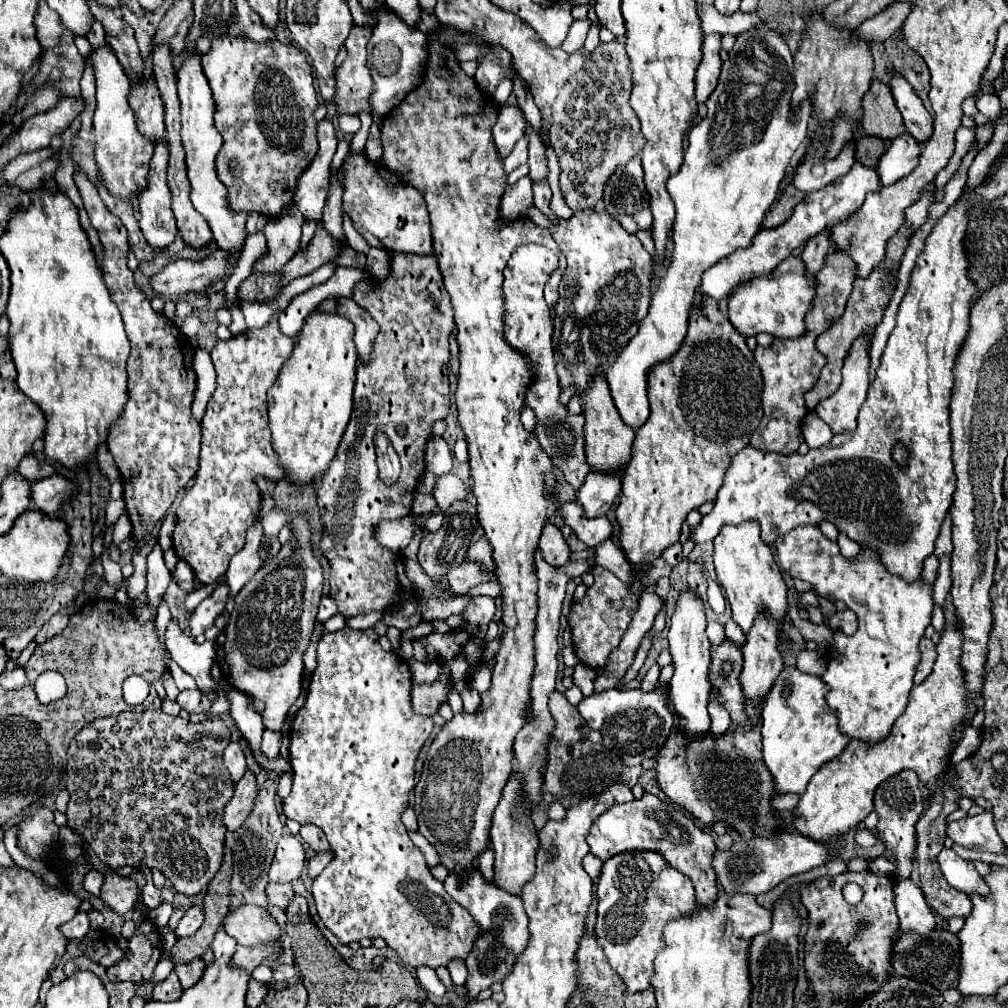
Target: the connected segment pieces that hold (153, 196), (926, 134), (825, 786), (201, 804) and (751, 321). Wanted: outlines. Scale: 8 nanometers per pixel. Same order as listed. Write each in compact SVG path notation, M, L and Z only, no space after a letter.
M164 145L154 147L154 157L150 161L148 185L140 193L140 229L154 249L168 247L176 235L176 219L172 213L172 193L166 179L168 171L168 149Z
M898 73L892 75L892 95L896 101L896 107L902 113L904 125L908 129L908 133L918 141L918 143L926 143L932 137L932 115L928 113L928 109L922 105L922 101L916 97L916 93L912 93L912 87L908 85L908 81L904 81Z
M948 627L942 631L942 639L936 645L938 659L934 663L932 673L924 683L914 685L910 691L910 703L900 715L888 735L888 739L866 745L862 741L850 741L848 747L840 753L838 759L832 759L828 765L812 777L804 795L800 797L800 805L794 809L794 829L810 837L816 843L830 845L846 835L846 831L854 829L868 813L874 811L874 789L886 781L888 777L912 769L918 773L920 781L930 781L942 773L946 755L950 753L950 733L956 723L970 723L976 705L966 701L966 687L960 669L960 645L962 637L958 627Z
M148 709L142 713L122 711L120 715L84 725L68 749L68 827L76 829L92 851L112 869L124 865L160 869L178 893L198 895L206 889L222 863L226 833L222 811L234 789L228 769L224 769L222 763L222 751L228 743L230 729L222 719L190 723L188 719L166 715L162 709Z
M786 257L772 273L744 281L728 297L728 319L744 335L772 333L774 337L796 337L804 333L804 315L814 299L814 285L804 277L804 263L798 257Z

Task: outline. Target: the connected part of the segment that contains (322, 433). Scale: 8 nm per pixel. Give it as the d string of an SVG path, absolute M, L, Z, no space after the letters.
M316 311L310 313L300 331L292 355L284 363L278 381L268 391L272 447L278 455L278 467L284 469L284 479L288 479L298 489L316 483L316 479L330 469L330 461L334 459L338 443L348 425L352 413L352 389L354 389L354 373L358 361L352 333L354 325L336 313L316 313Z

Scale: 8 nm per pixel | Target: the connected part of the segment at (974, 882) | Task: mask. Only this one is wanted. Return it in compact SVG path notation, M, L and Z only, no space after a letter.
M942 849L938 855L938 865L942 869L942 875L954 889L966 895L980 893L980 897L988 897L990 889L986 881L980 877L980 873L976 871L972 861L964 861L952 849Z

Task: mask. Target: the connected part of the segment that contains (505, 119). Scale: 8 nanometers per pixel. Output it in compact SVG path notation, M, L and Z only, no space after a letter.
M508 103L506 107L500 109L500 115L492 129L492 135L494 135L494 143L500 149L502 157L506 157L512 151L512 145L524 135L526 125L528 123L524 119L524 111L520 105Z

